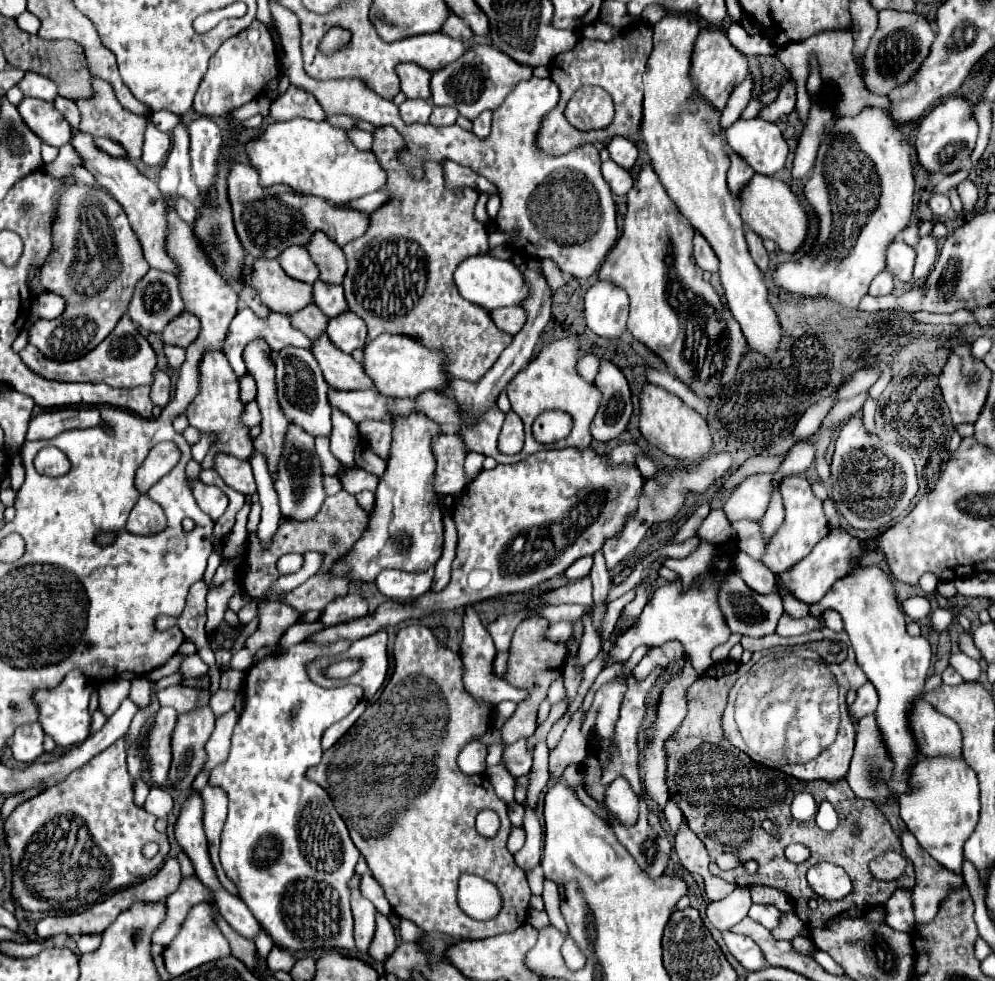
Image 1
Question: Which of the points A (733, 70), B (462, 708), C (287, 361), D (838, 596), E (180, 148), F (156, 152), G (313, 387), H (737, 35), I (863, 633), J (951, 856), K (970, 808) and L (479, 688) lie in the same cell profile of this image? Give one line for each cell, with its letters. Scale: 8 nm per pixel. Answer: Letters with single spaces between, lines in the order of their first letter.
A
B
C G
D I
E
F
H
J K
L

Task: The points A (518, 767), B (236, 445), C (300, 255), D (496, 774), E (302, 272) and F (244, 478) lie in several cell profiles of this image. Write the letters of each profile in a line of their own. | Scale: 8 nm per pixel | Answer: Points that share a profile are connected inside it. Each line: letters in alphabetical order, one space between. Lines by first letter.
A
B
C E
D
F

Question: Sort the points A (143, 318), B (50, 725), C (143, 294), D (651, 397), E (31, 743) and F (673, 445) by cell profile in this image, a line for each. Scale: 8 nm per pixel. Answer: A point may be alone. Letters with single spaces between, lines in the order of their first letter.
A C
B
D F
E

